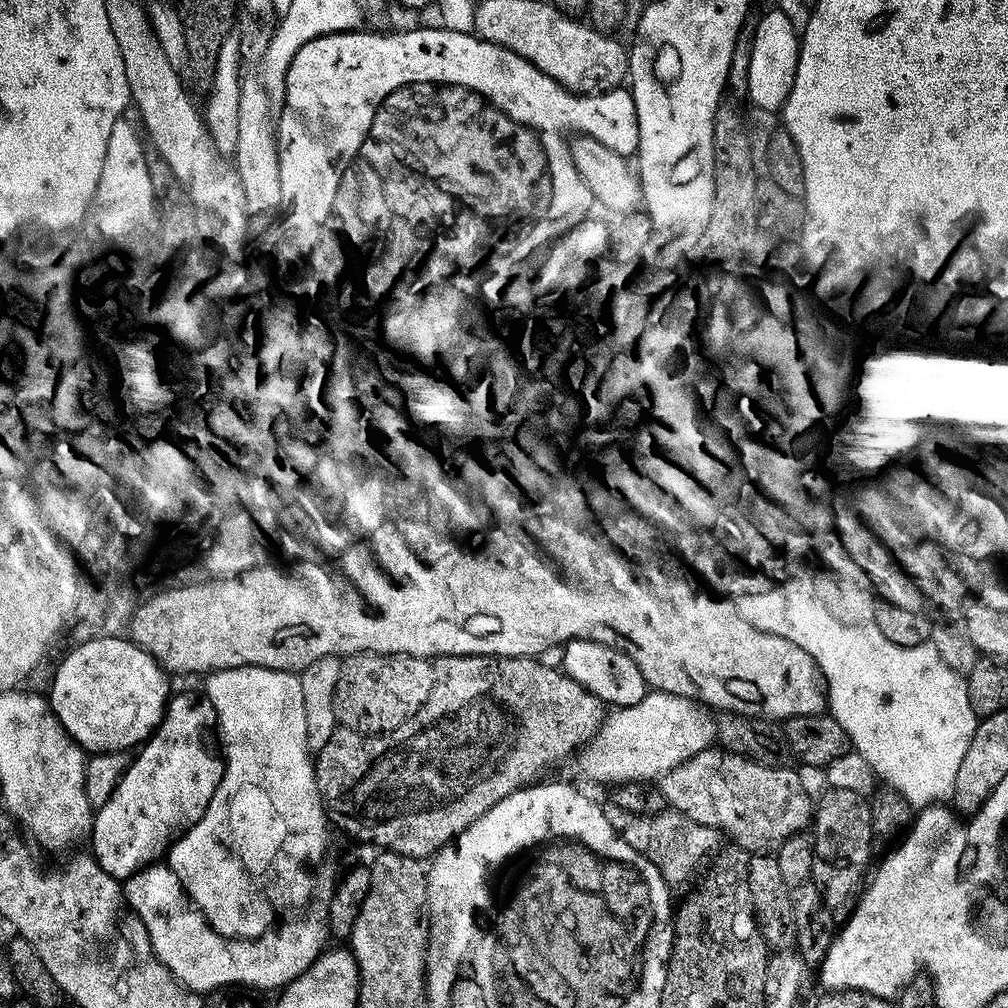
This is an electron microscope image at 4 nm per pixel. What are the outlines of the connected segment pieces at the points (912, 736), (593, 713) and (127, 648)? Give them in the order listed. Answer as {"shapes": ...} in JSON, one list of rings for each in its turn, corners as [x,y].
{"shapes":[[[[804,576],[797,580],[789,578],[766,590],[766,594],[743,597],[739,609],[758,630],[786,638],[814,658],[826,685],[826,704],[831,716],[846,730],[849,745],[866,758],[873,773],[879,779],[881,776],[887,787],[893,788],[916,810],[951,801],[954,778],[962,758],[966,758],[970,738],[974,738],[978,717],[970,706],[965,677],[954,674],[938,658],[938,650],[934,650],[931,642],[903,648],[886,642],[873,623],[846,626],[838,622],[826,610],[822,598],[818,598],[815,579],[807,580]]],[[[437,656],[433,659],[434,683],[430,688],[430,695],[426,698],[426,702],[406,720],[407,724],[412,724],[412,720],[416,720],[416,716],[420,716],[420,712],[424,712],[424,728],[418,730],[420,732],[418,738],[421,742],[416,744],[416,748],[412,748],[412,752],[408,752],[409,756],[416,756],[416,760],[424,760],[424,762],[406,762],[404,764],[406,768],[398,768],[398,770],[378,768],[378,778],[376,778],[376,782],[372,782],[372,784],[378,784],[378,794],[380,792],[382,794],[410,794],[410,814],[366,828],[366,836],[370,836],[370,838],[362,838],[359,841],[361,845],[375,846],[380,850],[412,856],[419,861],[423,861],[424,856],[435,857],[444,845],[453,843],[456,837],[462,835],[479,816],[486,814],[486,810],[490,810],[498,802],[502,802],[502,798],[506,798],[512,792],[517,792],[520,788],[529,787],[529,784],[539,777],[536,775],[543,768],[548,768],[551,764],[566,759],[568,755],[571,757],[573,753],[587,744],[604,721],[606,715],[604,701],[598,699],[593,692],[588,692],[577,680],[572,679],[567,672],[559,667],[551,668],[548,664],[539,664],[540,662],[539,659],[530,656]]],[[[103,634],[94,637],[92,641],[69,647],[69,652],[61,658],[60,665],[52,676],[52,685],[49,686],[48,692],[46,691],[48,706],[55,714],[56,720],[64,727],[68,737],[88,754],[127,753],[135,749],[156,731],[160,719],[164,716],[164,710],[168,707],[169,673],[161,668],[149,652],[139,648],[130,638],[121,636]]]]}

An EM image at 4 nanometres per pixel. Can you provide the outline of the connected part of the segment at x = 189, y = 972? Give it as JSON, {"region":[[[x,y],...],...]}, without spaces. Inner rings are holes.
{"region":[[[157,862],[141,868],[123,881],[122,889],[127,907],[144,924],[152,955],[166,965],[188,991],[197,994],[242,986],[238,984],[248,988],[284,989],[320,956],[326,948],[324,939],[330,936],[326,923],[328,901],[324,898],[313,899],[307,911],[300,914],[305,916],[297,920],[285,919],[275,930],[263,932],[254,940],[234,940],[219,936],[202,913],[190,906],[184,888],[167,863]]]}

